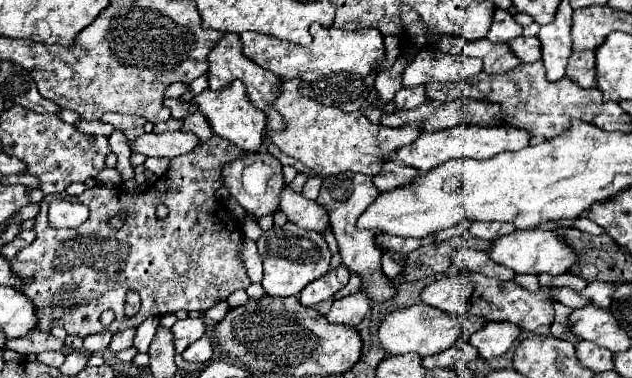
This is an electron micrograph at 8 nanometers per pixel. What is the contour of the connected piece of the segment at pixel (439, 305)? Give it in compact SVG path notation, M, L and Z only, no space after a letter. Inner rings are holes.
M463 275L455 277L439 277L433 283L429 283L421 291L421 301L429 307L447 311L449 315L465 315L469 311L469 299L471 299L473 287L465 283ZM451 307L451 309L445 309Z

